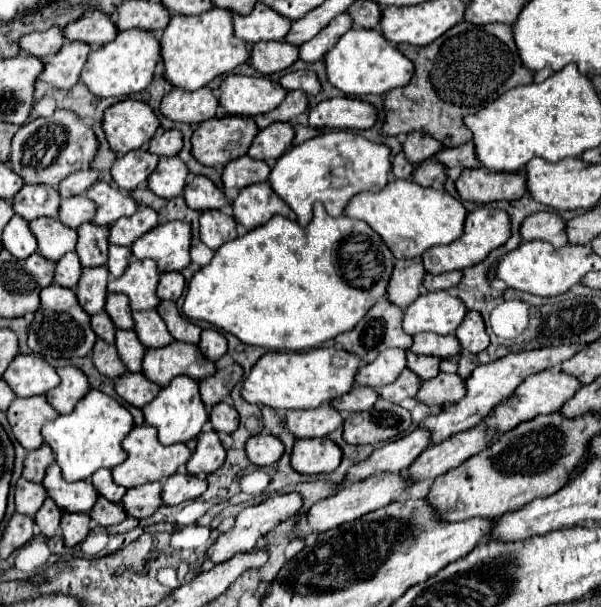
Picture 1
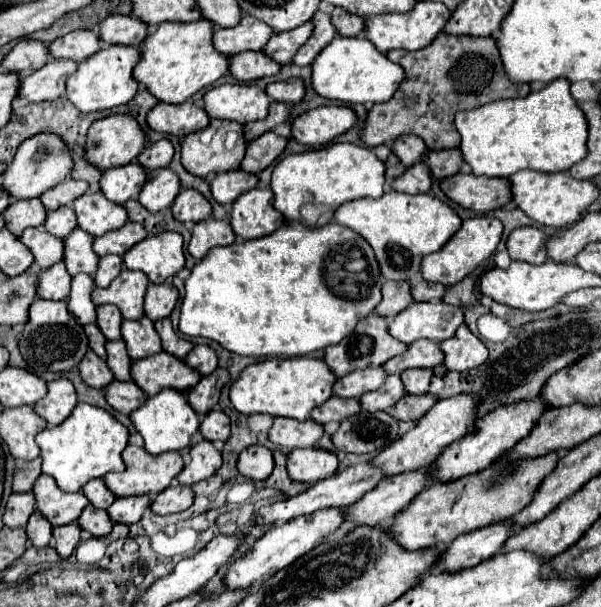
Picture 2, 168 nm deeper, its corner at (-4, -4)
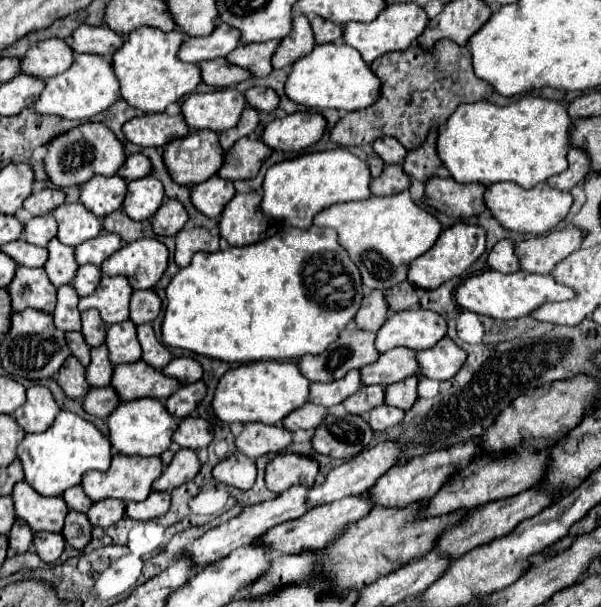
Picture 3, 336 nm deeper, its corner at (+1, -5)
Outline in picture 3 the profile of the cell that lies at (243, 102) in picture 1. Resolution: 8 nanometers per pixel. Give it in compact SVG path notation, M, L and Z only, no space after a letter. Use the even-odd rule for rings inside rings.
M218 89L212 93L192 93L184 101L182 113L190 129L212 129L220 133L238 125L244 107L244 93L238 89Z

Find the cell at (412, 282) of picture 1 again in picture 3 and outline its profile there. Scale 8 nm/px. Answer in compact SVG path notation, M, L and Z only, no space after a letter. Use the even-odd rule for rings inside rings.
M374 289L364 297L364 303L354 321L358 327L378 331L380 325L384 325L386 317L388 317L388 303L384 301L384 293L380 289Z

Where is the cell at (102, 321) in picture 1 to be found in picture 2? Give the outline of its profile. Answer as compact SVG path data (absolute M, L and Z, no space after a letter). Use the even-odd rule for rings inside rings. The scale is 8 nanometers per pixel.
M87 324L87 326L83 326L83 330L85 330L85 334L87 334L87 338L89 338L89 348L99 356L99 358L103 358L105 360L105 336L101 334L101 330L97 328L97 324Z

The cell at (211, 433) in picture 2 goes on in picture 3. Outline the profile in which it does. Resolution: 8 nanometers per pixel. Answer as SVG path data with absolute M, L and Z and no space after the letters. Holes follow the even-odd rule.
M188 417L180 421L180 427L174 435L174 443L186 449L202 449L208 447L214 439L212 425L202 417Z

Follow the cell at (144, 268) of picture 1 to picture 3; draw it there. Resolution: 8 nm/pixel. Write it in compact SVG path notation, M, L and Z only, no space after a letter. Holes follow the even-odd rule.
M124 275L102 277L96 293L82 297L78 309L86 311L90 307L96 307L106 325L122 323L128 319L130 295L132 295L132 285Z

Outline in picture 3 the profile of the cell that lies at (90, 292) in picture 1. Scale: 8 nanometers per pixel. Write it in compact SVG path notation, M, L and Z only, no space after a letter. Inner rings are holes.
M70 283L58 289L58 305L54 311L56 327L60 327L62 331L80 331L82 329L78 301L80 297Z

